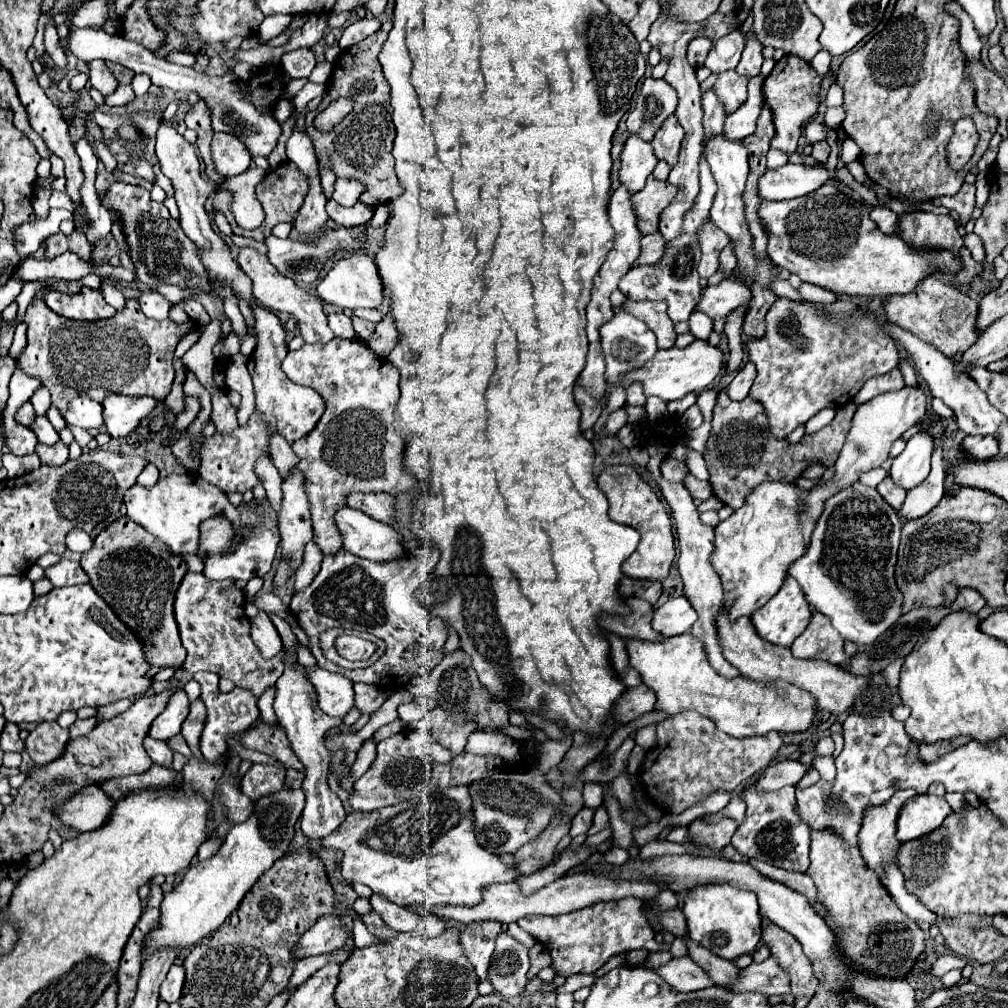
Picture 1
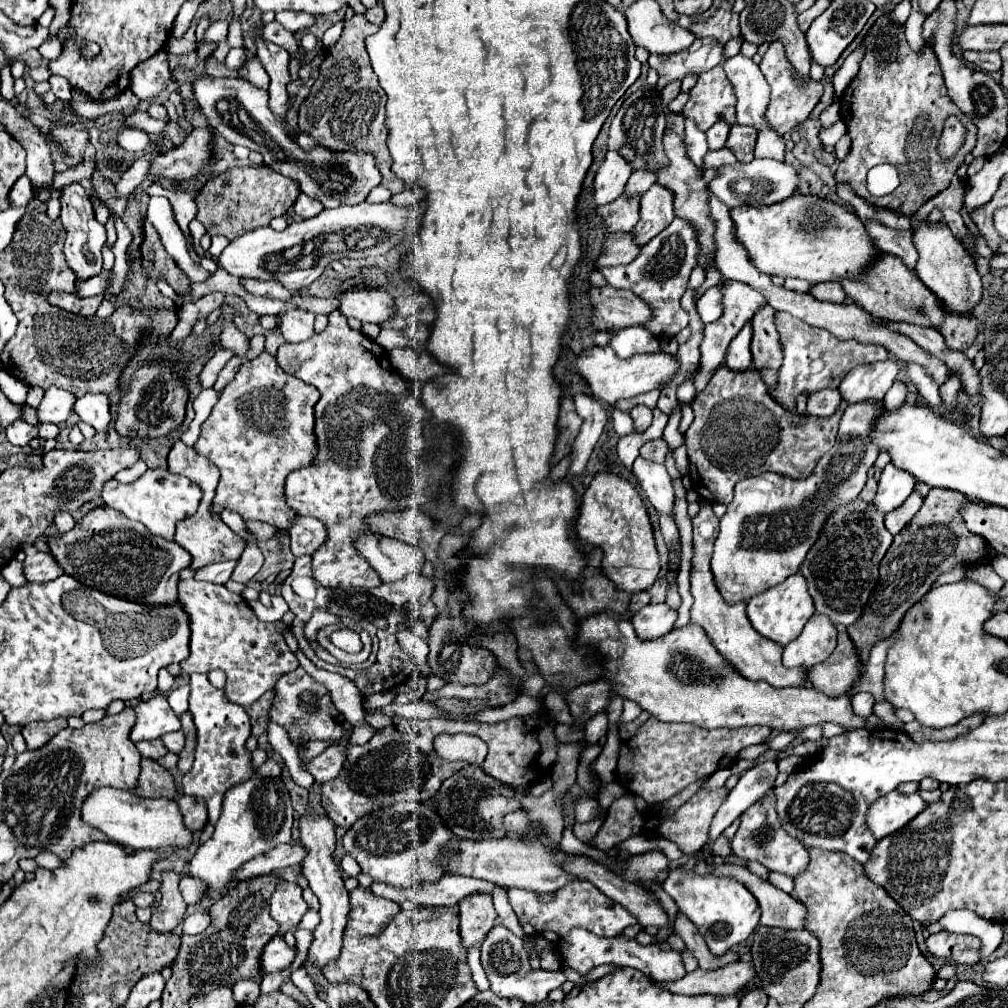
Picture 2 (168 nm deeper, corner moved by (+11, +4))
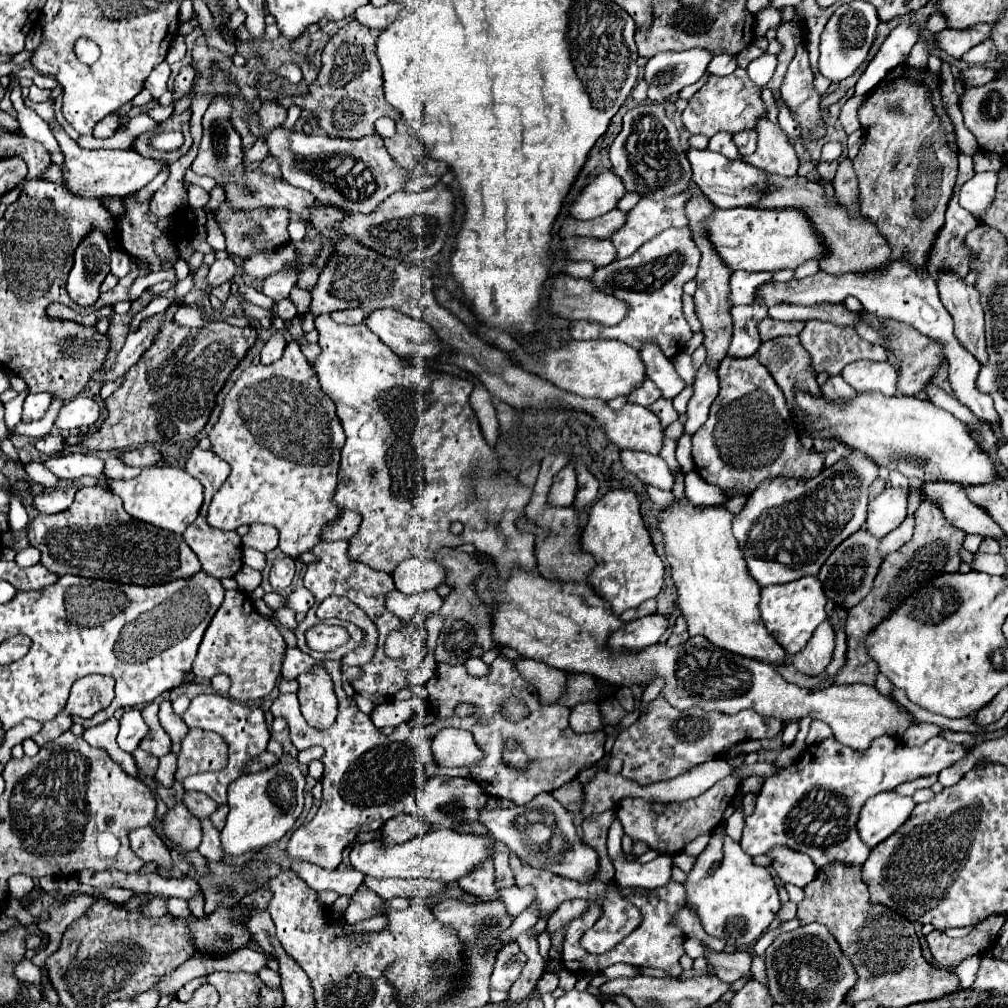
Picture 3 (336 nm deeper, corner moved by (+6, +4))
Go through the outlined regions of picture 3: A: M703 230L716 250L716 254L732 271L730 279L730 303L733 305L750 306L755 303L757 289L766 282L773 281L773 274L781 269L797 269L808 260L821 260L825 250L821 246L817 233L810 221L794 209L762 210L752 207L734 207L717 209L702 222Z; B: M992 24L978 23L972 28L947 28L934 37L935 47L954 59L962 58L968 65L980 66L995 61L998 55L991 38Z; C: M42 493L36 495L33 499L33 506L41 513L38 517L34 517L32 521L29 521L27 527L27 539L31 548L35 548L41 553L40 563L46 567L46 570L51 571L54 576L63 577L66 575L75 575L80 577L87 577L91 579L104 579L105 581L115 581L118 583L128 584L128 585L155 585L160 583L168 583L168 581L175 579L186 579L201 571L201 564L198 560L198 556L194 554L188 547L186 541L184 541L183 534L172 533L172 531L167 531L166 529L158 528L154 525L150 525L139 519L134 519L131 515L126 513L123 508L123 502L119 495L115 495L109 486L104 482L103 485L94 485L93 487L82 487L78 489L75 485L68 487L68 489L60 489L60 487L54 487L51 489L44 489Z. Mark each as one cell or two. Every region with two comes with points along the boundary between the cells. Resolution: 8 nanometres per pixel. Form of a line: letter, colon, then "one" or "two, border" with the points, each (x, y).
A: two, border (732, 272), (736, 269), (742, 269), (749, 271), (770, 270), (773, 273)
B: two, border (990, 38), (985, 38), (972, 46), (961, 57)
C: two, border (79, 489), (71, 503), (64, 510), (54, 514), (41, 514)

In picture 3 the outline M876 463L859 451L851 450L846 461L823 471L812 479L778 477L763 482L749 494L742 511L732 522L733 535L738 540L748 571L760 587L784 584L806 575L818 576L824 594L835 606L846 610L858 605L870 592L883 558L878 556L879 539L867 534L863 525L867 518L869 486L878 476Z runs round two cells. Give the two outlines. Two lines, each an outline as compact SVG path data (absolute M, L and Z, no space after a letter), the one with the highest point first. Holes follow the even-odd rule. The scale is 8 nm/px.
M851 450L851 454L846 461L836 463L833 467L823 468L823 471L819 473L819 475L816 475L816 477L812 477L812 479L778 477L769 479L759 485L753 494L748 495L748 501L745 503L742 511L735 515L735 519L733 519L732 522L733 535L736 537L736 540L738 540L739 548L744 556L751 578L757 581L760 587L763 588L767 587L767 585L784 584L789 581L795 581L795 579L806 575L817 576L819 571L821 571L822 565L830 558L831 553L835 551L836 547L839 547L845 539L849 539L856 531L863 529L867 518L869 486L879 477L878 471L879 469L876 463L871 462L870 458L865 458L859 451Z
M865 529L858 530L849 539L845 539L839 547L836 547L830 558L822 565L817 576L822 582L824 594L835 606L850 610L870 592L883 560L878 556L879 543L880 540L875 539L871 534L867 534Z

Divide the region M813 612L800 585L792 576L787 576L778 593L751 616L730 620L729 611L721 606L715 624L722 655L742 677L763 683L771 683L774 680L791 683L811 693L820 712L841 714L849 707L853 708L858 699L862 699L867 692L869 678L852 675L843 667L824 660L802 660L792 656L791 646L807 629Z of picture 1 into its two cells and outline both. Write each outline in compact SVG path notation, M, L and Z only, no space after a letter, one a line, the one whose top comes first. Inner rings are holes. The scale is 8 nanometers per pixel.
M787 576L778 593L766 605L753 613L751 620L760 638L774 645L791 648L795 639L807 629L813 617L813 612L813 608L808 604L806 596L796 579Z
M721 606L715 619L718 628L718 638L724 659L731 667L737 669L740 676L753 679L757 682L771 683L774 680L796 685L816 699L820 712L829 711L832 714L841 714L867 692L869 678L852 675L843 667L832 665L824 660L802 660L792 656L791 648L774 645L760 638L753 626L751 616L742 616L730 620L729 611Z

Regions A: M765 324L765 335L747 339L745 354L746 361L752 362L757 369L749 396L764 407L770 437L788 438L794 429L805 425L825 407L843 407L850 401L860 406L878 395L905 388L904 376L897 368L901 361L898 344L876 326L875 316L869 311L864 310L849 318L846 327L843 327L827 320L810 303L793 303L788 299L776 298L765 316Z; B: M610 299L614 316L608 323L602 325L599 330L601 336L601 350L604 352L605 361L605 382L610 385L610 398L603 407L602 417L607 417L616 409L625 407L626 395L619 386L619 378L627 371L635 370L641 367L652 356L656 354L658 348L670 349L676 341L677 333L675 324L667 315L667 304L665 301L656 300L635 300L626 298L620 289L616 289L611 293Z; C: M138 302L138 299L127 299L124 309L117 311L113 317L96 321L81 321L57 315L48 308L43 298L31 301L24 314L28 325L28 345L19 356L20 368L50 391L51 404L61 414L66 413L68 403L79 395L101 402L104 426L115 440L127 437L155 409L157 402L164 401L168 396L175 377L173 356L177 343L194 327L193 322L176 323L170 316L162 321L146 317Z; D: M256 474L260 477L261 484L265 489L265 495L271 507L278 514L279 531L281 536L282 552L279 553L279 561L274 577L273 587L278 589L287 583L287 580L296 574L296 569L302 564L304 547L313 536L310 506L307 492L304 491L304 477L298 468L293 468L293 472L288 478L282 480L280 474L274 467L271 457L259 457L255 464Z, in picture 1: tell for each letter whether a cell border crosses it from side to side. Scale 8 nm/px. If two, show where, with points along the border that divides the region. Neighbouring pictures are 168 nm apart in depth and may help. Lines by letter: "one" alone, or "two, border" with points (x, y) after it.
A: two, border (896, 368), (894, 367), (888, 372), (872, 376), (853, 395), (853, 400)
B: two, border (626, 298), (622, 308), (636, 318), (639, 318), (655, 334), (658, 347)
C: two, border (157, 401), (147, 395), (135, 396), (111, 393), (101, 402)
D: two, border (283, 480), (280, 486), (282, 499), (278, 514)

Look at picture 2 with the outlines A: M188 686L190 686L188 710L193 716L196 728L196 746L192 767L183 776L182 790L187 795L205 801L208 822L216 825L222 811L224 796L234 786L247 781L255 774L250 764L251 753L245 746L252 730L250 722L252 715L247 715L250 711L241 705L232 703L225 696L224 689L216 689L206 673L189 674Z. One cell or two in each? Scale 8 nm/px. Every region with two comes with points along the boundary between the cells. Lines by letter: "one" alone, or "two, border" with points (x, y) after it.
A: one

